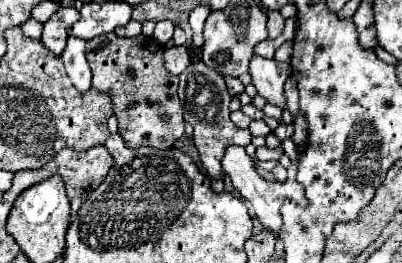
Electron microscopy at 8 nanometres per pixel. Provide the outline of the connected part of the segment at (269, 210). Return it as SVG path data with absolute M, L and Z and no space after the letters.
M228 146L226 148L226 154L222 158L222 168L224 172L232 178L232 184L234 188L240 192L240 196L252 206L254 210L254 216L260 220L260 224L268 230L272 230L274 234L280 232L280 226L282 226L282 218L280 218L280 204L282 200L290 198L290 200L296 200L298 204L306 204L306 198L304 198L304 188L302 184L298 184L296 180L296 174L298 169L298 163L291 162L290 167L287 169L288 180L284 184L280 182L266 182L262 176L256 174L254 170L254 164L250 160L250 156L246 154L246 150L242 146Z

